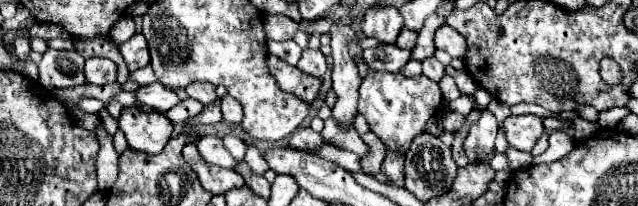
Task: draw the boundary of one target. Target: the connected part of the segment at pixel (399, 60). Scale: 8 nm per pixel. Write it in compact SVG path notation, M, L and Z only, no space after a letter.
M378 44L376 48L364 50L362 58L372 70L398 72L410 60L410 50L402 50L394 44Z

